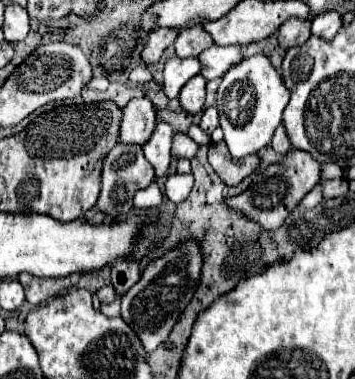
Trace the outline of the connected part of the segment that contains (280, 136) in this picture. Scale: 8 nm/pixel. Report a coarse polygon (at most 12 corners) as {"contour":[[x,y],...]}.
{"contour":[[284,126],[276,128],[270,146],[286,156],[292,144]]}

